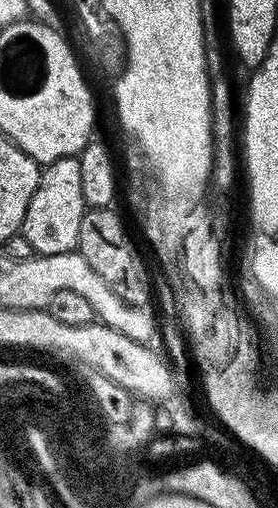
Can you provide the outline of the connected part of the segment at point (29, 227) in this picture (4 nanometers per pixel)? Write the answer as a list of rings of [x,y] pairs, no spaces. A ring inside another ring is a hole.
[[[78,157],[48,162],[39,175],[37,192],[33,192],[33,200],[29,200],[21,233],[36,255],[75,250],[79,244],[81,220],[88,209],[85,196],[81,192],[81,164]]]

